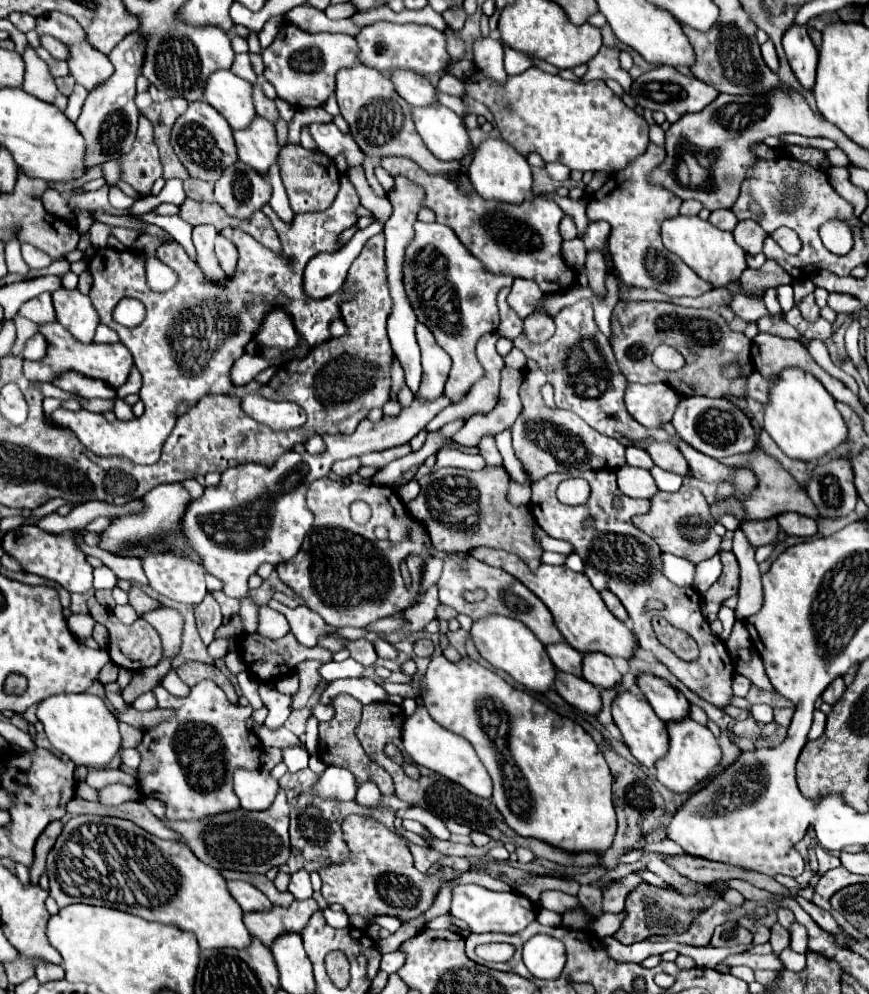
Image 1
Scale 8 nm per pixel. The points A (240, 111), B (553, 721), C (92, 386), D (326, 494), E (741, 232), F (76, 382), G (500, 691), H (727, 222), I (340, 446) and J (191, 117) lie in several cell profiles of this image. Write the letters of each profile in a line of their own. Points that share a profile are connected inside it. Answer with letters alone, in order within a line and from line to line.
A
B G
C F
D
E
H
I
J

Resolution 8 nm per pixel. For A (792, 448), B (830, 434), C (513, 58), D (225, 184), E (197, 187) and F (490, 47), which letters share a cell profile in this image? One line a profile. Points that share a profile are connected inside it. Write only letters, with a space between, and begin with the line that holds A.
A B
C
D
E
F

